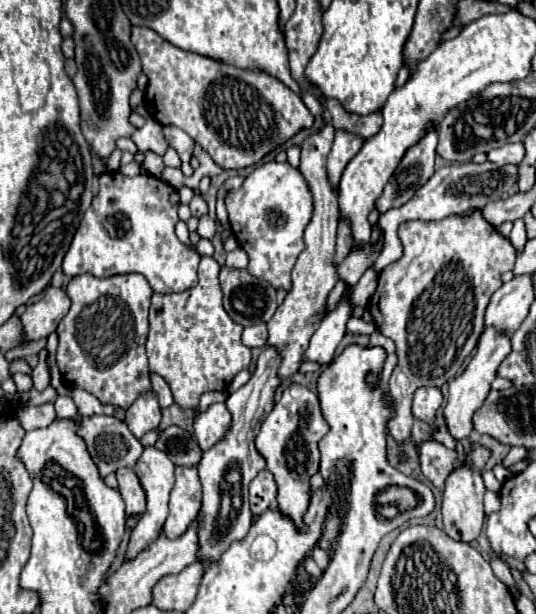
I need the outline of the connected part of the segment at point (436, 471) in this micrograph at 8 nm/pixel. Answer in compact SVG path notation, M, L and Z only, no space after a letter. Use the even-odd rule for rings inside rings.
M427 440L419 446L419 460L425 478L439 490L443 490L445 478L451 470L455 470L455 466L463 466L463 460L455 454L455 450L449 450L435 440Z

